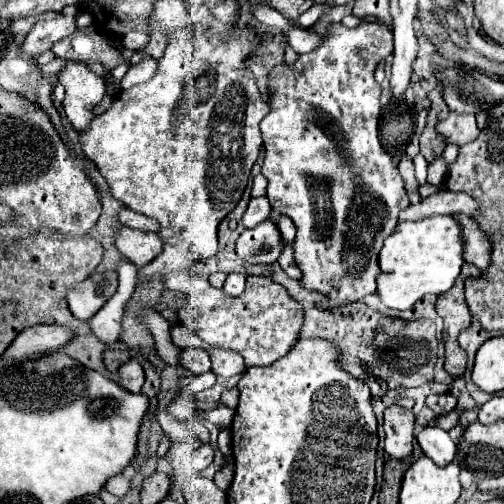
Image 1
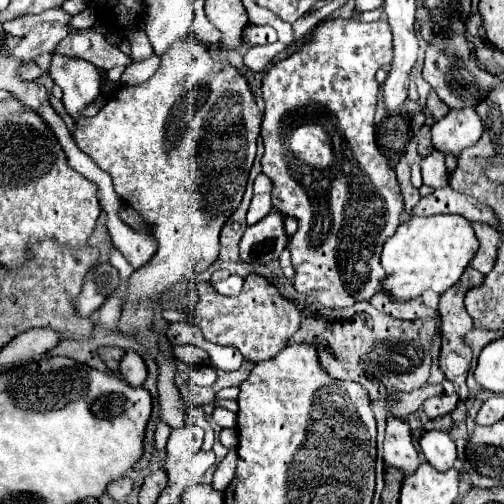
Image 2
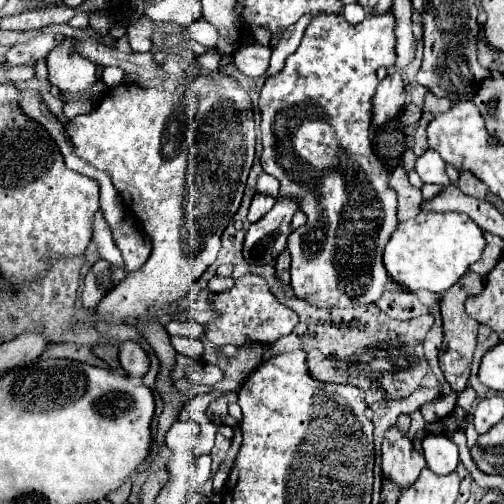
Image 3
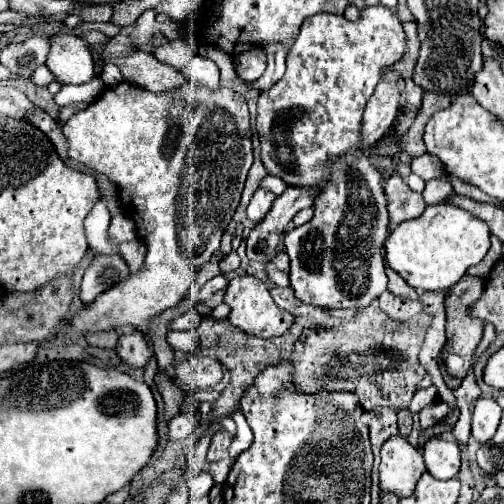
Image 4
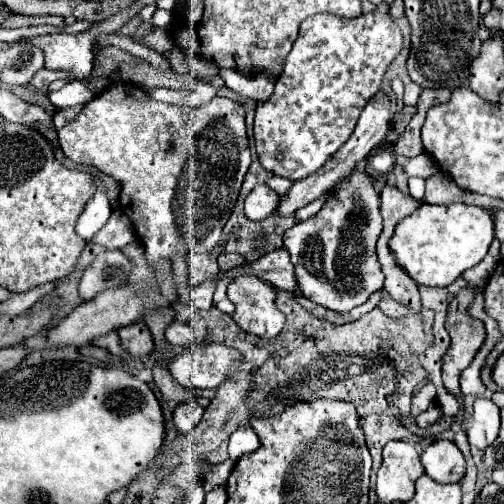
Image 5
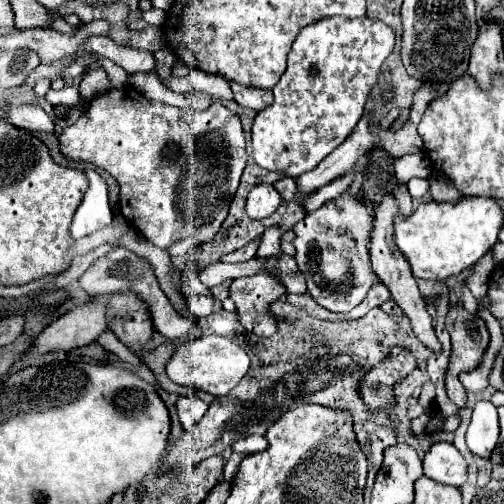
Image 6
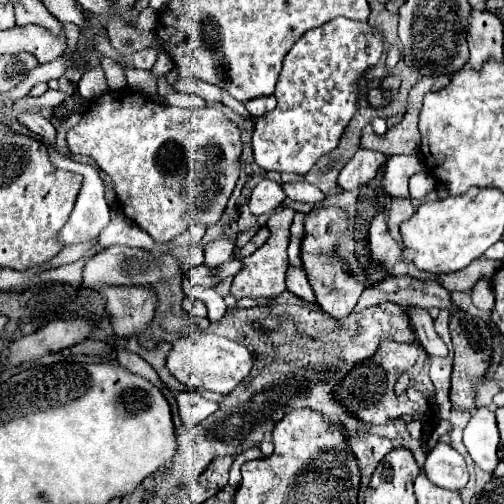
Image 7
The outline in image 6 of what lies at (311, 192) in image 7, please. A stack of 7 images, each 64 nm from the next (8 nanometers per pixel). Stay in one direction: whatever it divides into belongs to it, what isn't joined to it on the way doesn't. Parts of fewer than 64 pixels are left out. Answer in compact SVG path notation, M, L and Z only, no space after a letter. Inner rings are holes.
M280 178L278 182L274 182L274 188L280 192L284 202L302 200L302 196L296 196L296 182L292 178Z

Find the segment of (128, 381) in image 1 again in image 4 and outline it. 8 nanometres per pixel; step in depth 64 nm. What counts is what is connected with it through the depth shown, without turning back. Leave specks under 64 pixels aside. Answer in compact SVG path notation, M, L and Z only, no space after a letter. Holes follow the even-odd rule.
M134 332L130 336L120 336L116 352L124 364L128 364L136 370L142 370L148 364L148 360L152 358L152 348L148 346L142 332Z

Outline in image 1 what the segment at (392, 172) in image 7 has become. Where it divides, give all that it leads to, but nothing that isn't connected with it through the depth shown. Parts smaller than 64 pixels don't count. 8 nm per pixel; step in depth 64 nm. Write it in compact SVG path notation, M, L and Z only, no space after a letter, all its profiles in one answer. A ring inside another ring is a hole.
M438 158L434 162L430 162L428 166L428 182L436 184L436 186L442 186L444 178L446 178L446 172L448 172L448 164L444 162L444 158Z

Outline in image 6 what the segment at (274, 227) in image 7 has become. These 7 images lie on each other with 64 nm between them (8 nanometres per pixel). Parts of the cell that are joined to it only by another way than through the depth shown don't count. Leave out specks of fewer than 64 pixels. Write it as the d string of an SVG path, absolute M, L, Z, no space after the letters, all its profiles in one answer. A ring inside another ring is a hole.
M268 228L260 240L256 256L258 258L269 258L281 254L281 236L278 228ZM264 274L236 278L230 286L238 322L256 336L272 336L276 332L278 318L270 312L270 304L282 294L286 294L286 288Z

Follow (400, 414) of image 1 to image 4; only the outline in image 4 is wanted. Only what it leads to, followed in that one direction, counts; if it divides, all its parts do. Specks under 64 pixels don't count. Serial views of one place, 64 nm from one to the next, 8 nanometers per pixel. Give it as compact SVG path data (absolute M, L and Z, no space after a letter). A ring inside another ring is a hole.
M392 436L382 446L380 462L380 488L396 496L410 496L412 488L424 474L426 464L418 448L406 438Z

